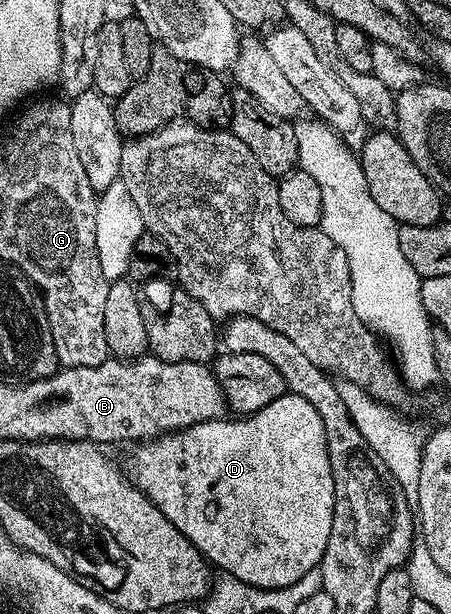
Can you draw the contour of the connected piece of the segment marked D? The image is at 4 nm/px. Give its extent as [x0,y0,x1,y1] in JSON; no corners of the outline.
[131,392,335,589]

